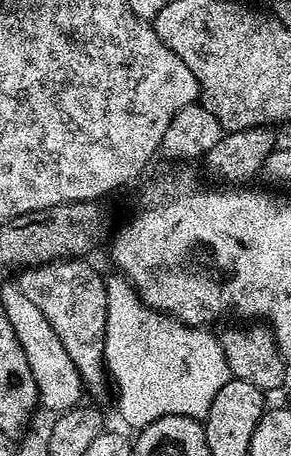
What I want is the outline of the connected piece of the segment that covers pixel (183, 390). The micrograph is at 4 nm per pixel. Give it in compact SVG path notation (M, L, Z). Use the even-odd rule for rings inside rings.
M117 272L107 273L106 280L106 299L108 300L108 316L106 317L106 344L104 346L104 356L106 357L106 369L108 371L109 381L118 389L118 414L133 428L141 428L152 424L156 420L160 420L164 416L188 416L199 420L205 419L208 408L212 408L212 400L216 400L216 392L220 392L220 388L224 388L224 384L228 384L231 372L228 368L228 360L224 360L224 352L222 351L221 341L217 337L214 338L209 333L209 329L200 326L186 326L177 318L171 318L169 314L161 314L158 310L147 305L142 301L142 297L135 290L133 284L128 279L123 278Z

